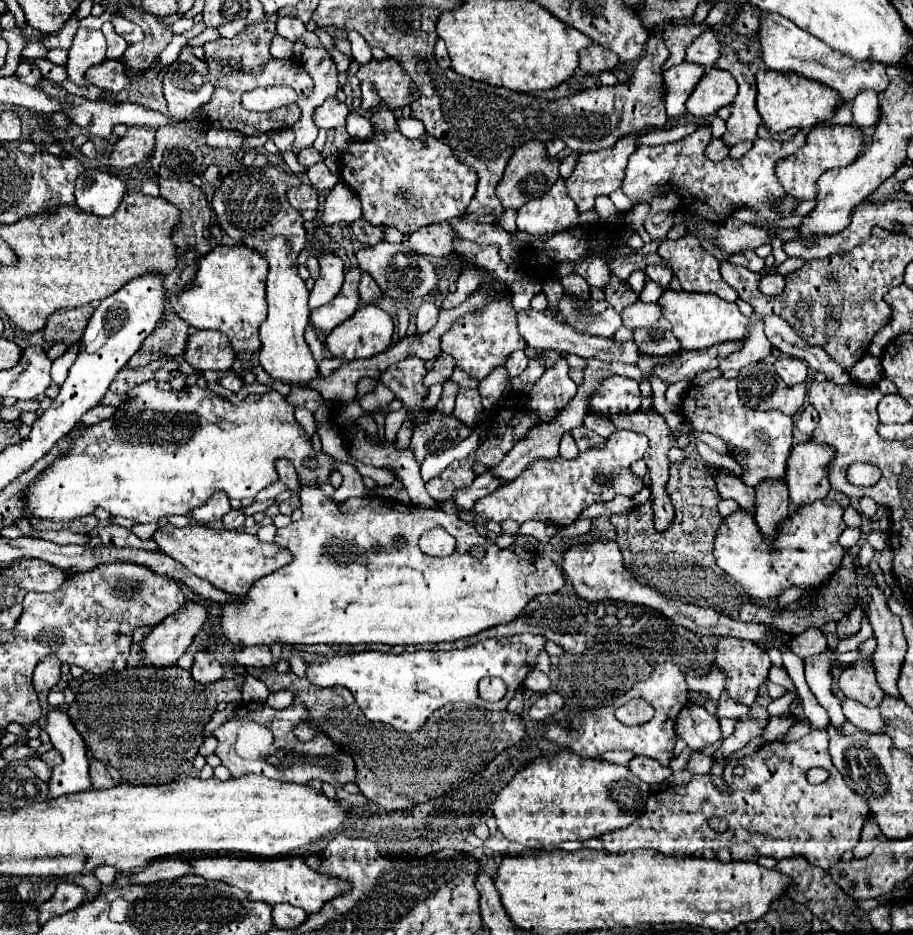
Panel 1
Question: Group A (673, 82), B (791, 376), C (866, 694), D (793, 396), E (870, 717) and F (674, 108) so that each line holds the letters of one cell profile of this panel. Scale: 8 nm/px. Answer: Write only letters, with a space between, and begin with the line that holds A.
A F
B
C
D
E

